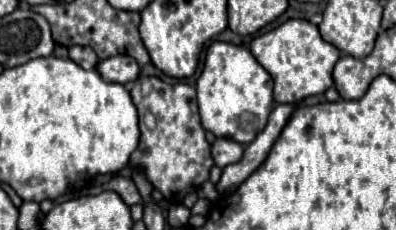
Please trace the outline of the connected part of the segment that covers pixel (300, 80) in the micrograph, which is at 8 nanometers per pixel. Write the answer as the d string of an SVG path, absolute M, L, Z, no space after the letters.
M288 20L278 28L258 36L252 40L254 58L268 70L274 80L274 100L280 104L300 102L308 96L316 96L326 92L332 80L332 68L340 58L340 50L322 40L318 26L308 20Z

